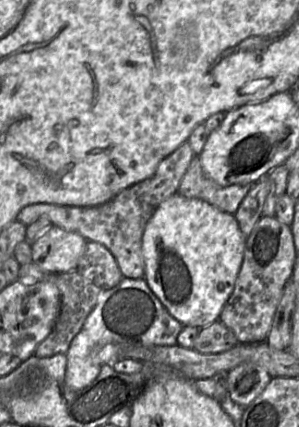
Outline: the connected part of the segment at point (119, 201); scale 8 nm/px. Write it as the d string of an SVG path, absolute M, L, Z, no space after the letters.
M186 141L159 163L151 177L125 188L102 205L77 207L36 203L22 208L17 215L17 220L28 226L40 217L47 217L53 226L77 232L88 241L104 245L115 257L124 277L143 278L145 265L142 254L142 236L145 226L157 207L178 192L181 179L194 156L190 144Z

